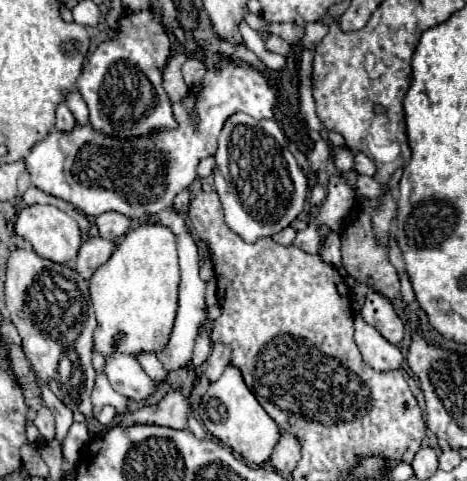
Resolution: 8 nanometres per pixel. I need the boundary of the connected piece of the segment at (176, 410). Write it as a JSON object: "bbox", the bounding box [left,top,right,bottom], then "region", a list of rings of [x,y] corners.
{"bbox":[119,390,189,430],"region":[[[171,390],[159,404],[143,406],[135,412],[125,414],[119,420],[119,426],[153,424],[153,426],[167,426],[167,428],[175,428],[175,430],[185,430],[187,416],[189,416],[189,398],[179,390]]]}

